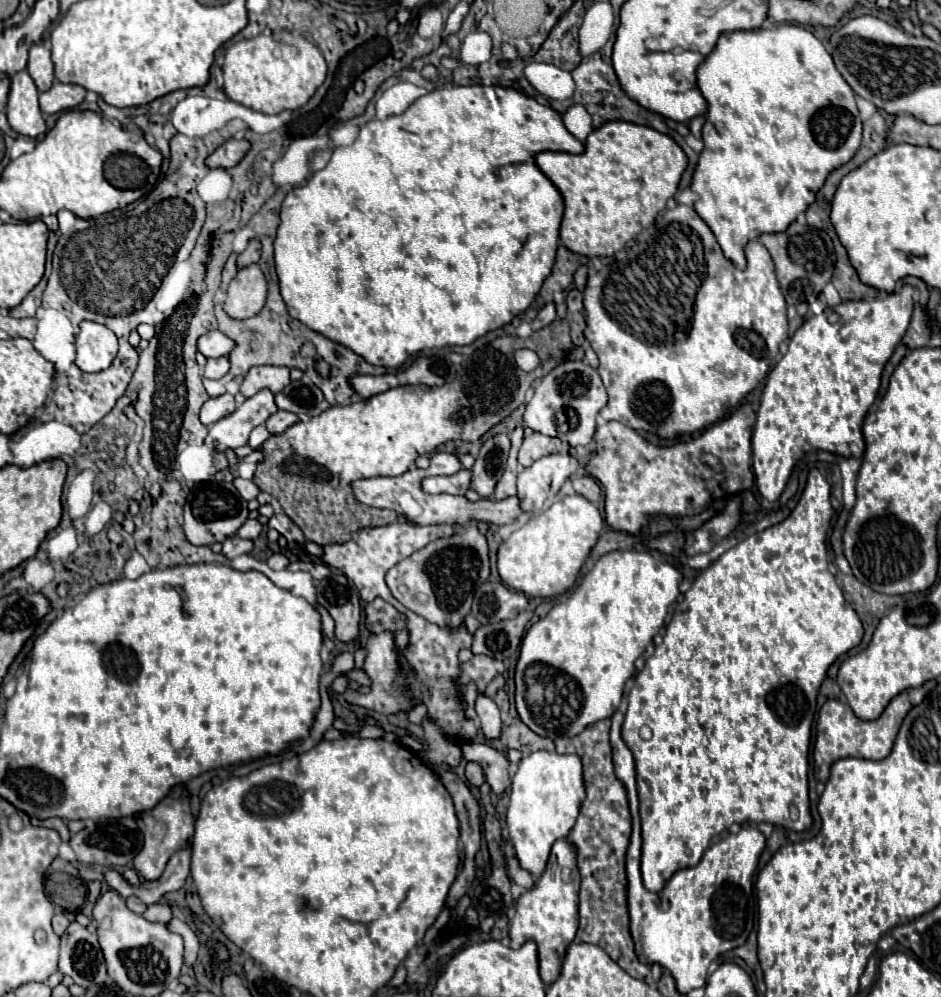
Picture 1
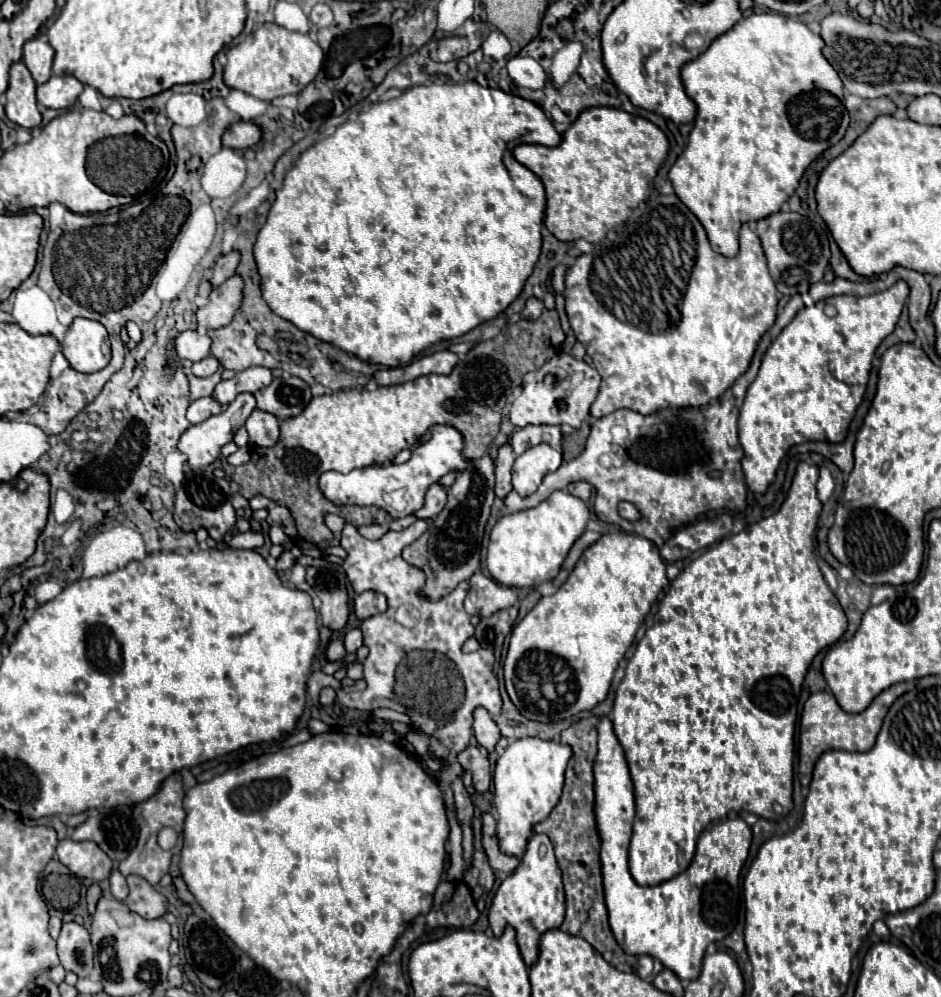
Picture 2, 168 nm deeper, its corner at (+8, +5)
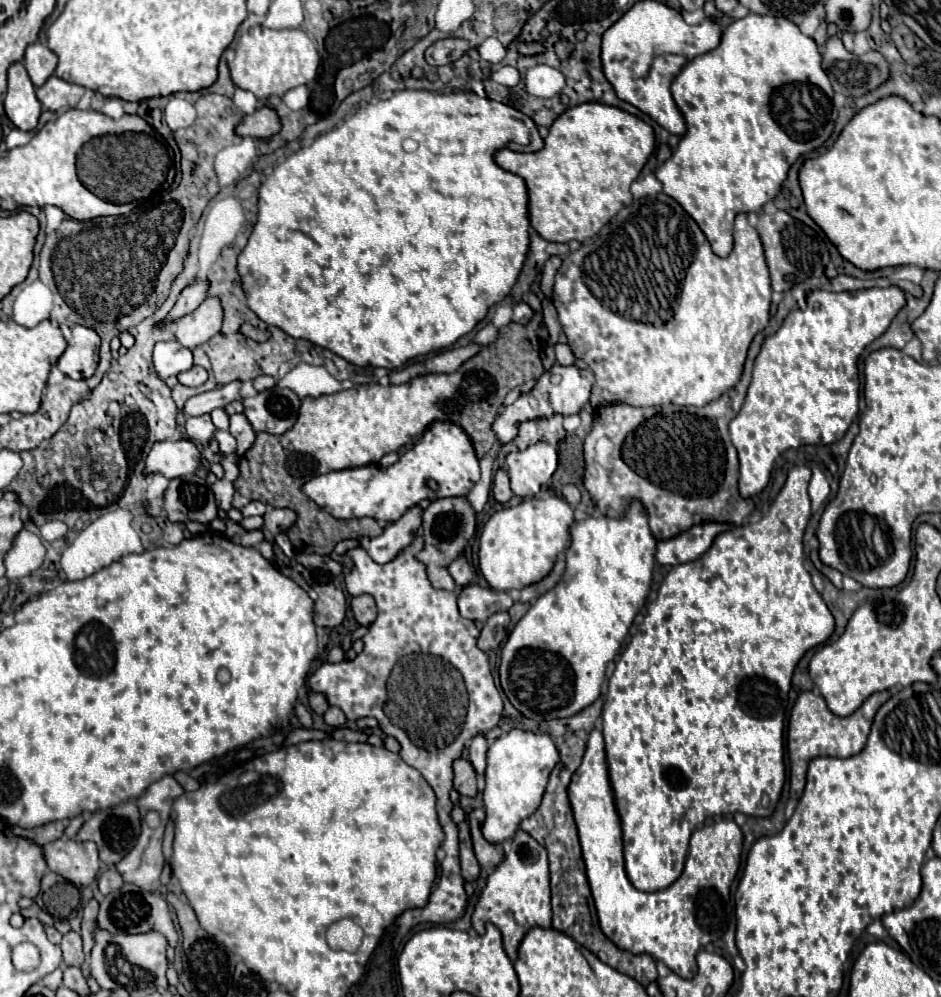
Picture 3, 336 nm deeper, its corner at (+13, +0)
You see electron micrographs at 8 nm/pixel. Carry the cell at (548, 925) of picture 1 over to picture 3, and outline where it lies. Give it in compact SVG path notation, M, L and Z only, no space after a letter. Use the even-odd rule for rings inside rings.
M518 829L516 835L504 841L502 845L504 845L504 859L486 879L486 885L474 905L472 927L482 935L484 925L494 923L502 933L506 955L510 957L510 961L516 961L522 937L532 927L550 927L552 921L548 857L546 849L522 829Z

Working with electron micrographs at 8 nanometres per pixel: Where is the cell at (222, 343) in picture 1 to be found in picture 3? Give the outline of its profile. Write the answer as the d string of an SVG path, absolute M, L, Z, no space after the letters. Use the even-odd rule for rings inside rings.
M174 339L162 341L162 343L156 343L152 361L158 377L166 381L168 377L188 371L192 367L192 351L188 351L186 347L180 347L180 343L176 343Z

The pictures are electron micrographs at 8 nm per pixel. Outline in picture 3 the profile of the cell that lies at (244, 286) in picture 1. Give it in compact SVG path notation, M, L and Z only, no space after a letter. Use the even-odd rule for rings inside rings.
M210 297L202 301L190 315L174 323L174 337L182 347L194 349L206 343L212 335L216 335L220 327L222 327L222 307L218 299Z

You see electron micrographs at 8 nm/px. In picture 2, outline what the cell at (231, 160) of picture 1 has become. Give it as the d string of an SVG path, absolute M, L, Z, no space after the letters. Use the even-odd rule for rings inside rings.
M237 122L233 124L221 138L223 148L231 148L231 150L247 150L251 146L255 146L261 138L261 130L251 124L251 122Z

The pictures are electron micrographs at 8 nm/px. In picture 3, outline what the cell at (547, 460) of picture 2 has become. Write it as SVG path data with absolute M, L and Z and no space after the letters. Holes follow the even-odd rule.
M540 441L524 451L510 451L506 455L506 471L510 485L518 497L534 497L540 493L556 471L558 453L552 445Z

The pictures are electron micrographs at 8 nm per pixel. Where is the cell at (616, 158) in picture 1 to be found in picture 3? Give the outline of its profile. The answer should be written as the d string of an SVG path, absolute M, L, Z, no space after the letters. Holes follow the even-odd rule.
M582 103L566 109L550 125L544 139L544 147L536 153L516 153L510 149L500 149L494 155L494 161L510 171L520 175L528 187L528 217L530 225L548 241L568 243L572 239L584 241L596 235L622 207L632 203L630 185L638 177L640 169L654 151L654 131L640 117L622 111L604 103Z

